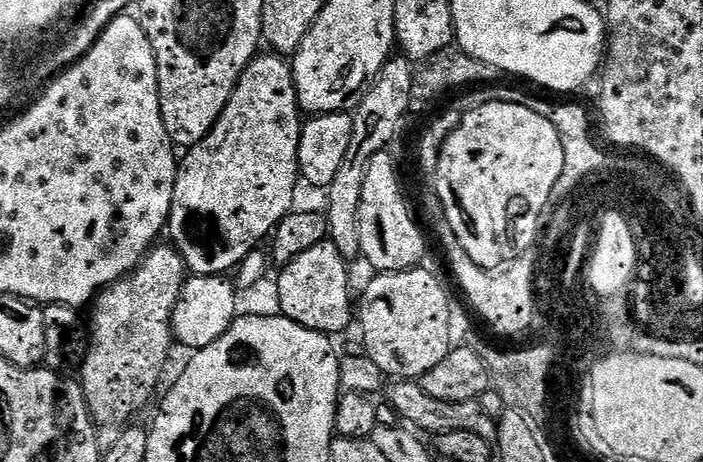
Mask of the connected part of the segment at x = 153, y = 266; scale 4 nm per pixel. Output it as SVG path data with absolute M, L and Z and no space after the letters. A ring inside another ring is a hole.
M153 247L152 251L140 261L133 272L120 280L115 280L105 288L94 301L90 316L90 339L88 352L84 355L82 367L79 369L79 383L84 390L84 397L92 419L97 425L120 424L124 426L135 412L140 412L148 404L148 399L156 392L160 384L160 375L168 364L168 351L174 347L171 318L175 304L181 300L186 281L184 259L175 247Z

